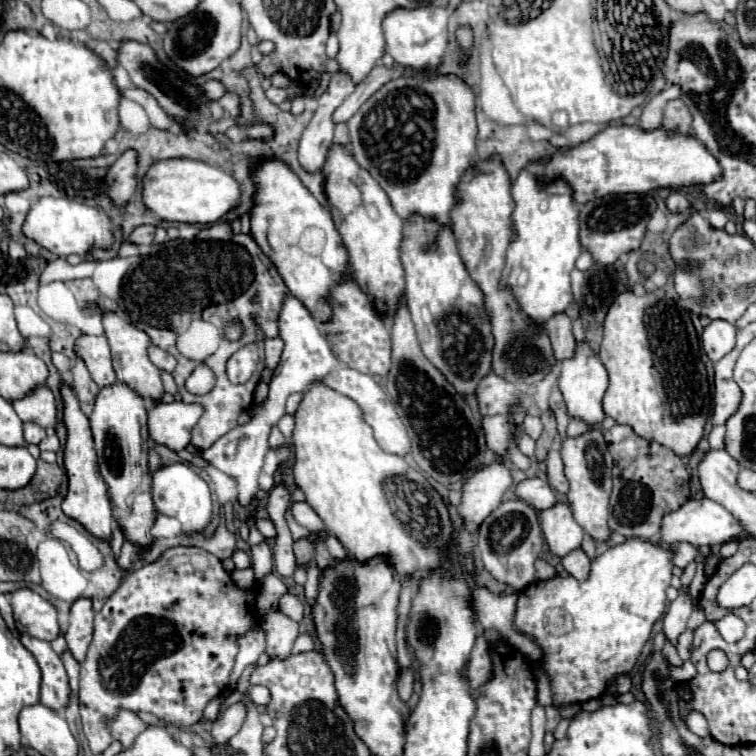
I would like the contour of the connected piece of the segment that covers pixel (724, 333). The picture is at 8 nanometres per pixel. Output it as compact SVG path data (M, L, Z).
M721 319L711 321L711 325L707 325L701 335L701 343L707 357L713 363L719 361L723 355L727 355L735 347L735 325Z

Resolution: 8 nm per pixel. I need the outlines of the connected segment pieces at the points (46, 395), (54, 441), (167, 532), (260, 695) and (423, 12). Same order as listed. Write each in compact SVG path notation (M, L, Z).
M39 385L39 389L31 389L27 397L11 401L11 405L21 417L21 421L33 421L41 427L55 427L55 417L57 417L55 397L45 385Z
M47 429L47 437L39 443L39 449L41 451L57 451L59 449L59 439L57 439L57 435L55 435L55 431L53 429Z
M157 515L153 527L157 527L157 537L177 537L183 533L183 525L179 525L179 521L175 521L175 517Z
M253 685L251 691L249 691L249 695L251 695L251 701L257 707L265 707L269 703L269 689L263 687L263 685Z
M423 5L419 9L393 9L383 19L383 33L387 41L387 53L395 59L395 63L411 69L437 69L447 47L447 19L451 15L449 7L433 7Z

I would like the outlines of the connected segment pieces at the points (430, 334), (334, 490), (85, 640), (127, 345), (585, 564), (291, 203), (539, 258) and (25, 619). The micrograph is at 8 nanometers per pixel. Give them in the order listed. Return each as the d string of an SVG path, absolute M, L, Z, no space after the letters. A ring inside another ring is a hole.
M423 217L403 221L401 263L405 269L407 307L425 357L461 395L475 393L479 379L491 371L491 349L495 339L483 291L467 273L451 227L439 229L435 221L423 221ZM431 241L435 241L435 249L427 253Z
M315 381L315 385L311 385L311 389L303 395L293 417L295 431L291 445L295 451L295 485L305 493L305 501L323 519L327 529L357 561L365 563L377 555L387 555L389 563L399 575L411 575L419 567L431 569L445 563L447 543L453 533L447 505L443 503L441 495L425 481L425 477L407 463L407 459L385 453L377 445L371 427L363 421L363 411L359 405L355 405L355 401L333 391L321 381Z
M89 597L77 599L69 609L69 625L65 631L65 639L69 651L79 663L85 659L87 647L93 639L93 615L95 611Z
M113 311L103 313L103 327L105 327L109 347L111 347L111 357L113 357L113 367L115 367L115 373L117 373L117 381L127 383L135 391L139 391L143 397L151 397L155 401L161 399L161 395L163 395L161 373L147 357L147 347L151 343L147 333L143 333L141 329L135 329L135 325L131 325L127 319L119 317Z
M575 549L575 551L571 551L569 555L565 555L565 557L561 559L561 563L563 563L565 571L567 571L569 575L573 575L577 581L585 581L585 579L587 579L591 561L589 561L587 555L583 553L583 549Z
M259 161L259 169L255 169L255 195L253 195L253 209L251 209L251 235L261 247L261 251L275 263L279 275L283 277L289 293L293 293L297 299L305 303L305 307L311 311L315 321L325 321L331 315L331 309L327 305L327 293L329 289L341 279L341 275L347 271L347 251L341 245L341 235L333 225L333 219L325 207L303 189L303 183L299 177L295 177L293 169L289 165L283 165L283 161Z
M527 169L519 173L511 193L515 199L515 237L509 243L499 285L509 289L527 317L531 317L531 321L541 327L547 323L547 317L565 313L573 301L569 273L575 269L575 261L581 255L577 211L571 199L571 189L563 181L555 181L547 189L539 189L537 177L533 177Z
M27 587L15 589L11 593L11 607L13 619L21 631L43 641L53 641L59 635L57 609L35 591Z

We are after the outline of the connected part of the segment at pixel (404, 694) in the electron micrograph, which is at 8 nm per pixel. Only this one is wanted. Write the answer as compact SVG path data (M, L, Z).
M403 669L401 675L399 675L399 681L397 681L397 691L399 691L399 697L403 703L409 701L411 693L413 693L413 675L409 669Z

